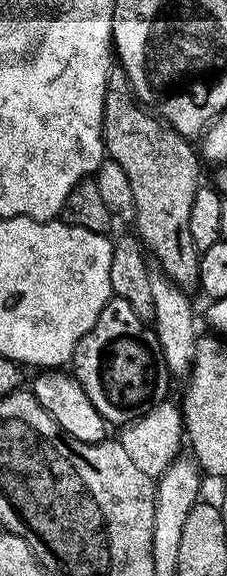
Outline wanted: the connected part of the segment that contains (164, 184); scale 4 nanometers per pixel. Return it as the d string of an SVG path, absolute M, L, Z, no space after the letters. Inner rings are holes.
M113 68L108 72L106 80L106 96L104 97L104 115L102 116L102 136L104 137L104 153L112 158L126 172L130 179L130 189L134 192L134 208L136 216L135 233L146 247L147 253L156 257L161 266L163 277L169 278L174 285L185 292L195 291L200 285L201 250L190 237L190 208L194 204L194 192L202 185L200 178L201 159L197 151L192 151L193 143L183 138L177 130L160 121L151 110L145 108L132 91L126 72Z

